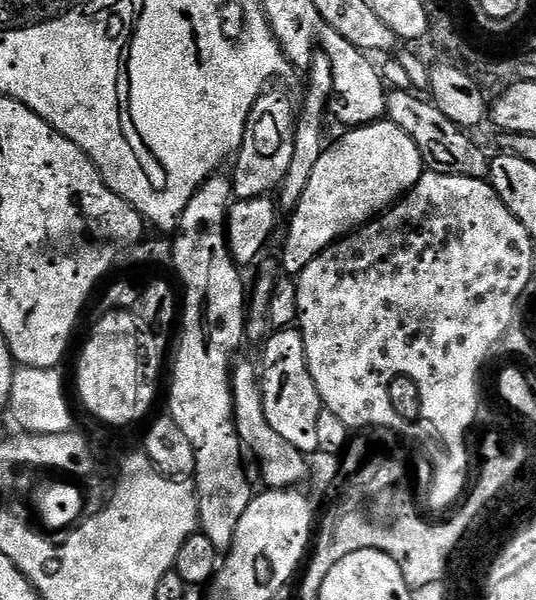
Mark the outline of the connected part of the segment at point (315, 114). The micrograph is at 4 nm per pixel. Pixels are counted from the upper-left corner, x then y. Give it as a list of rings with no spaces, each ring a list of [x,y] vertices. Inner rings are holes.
[[[322,52],[316,53],[315,57],[310,59],[305,71],[305,77],[307,77],[307,91],[303,94],[303,110],[301,106],[295,120],[293,160],[289,163],[289,172],[285,176],[283,185],[277,191],[278,205],[287,212],[294,211],[295,206],[305,192],[305,184],[309,184],[309,176],[313,176],[313,168],[317,168],[317,160],[321,160],[325,149],[325,141],[323,142],[323,114],[325,118],[331,105],[331,95],[335,93],[333,88],[333,68]]]

